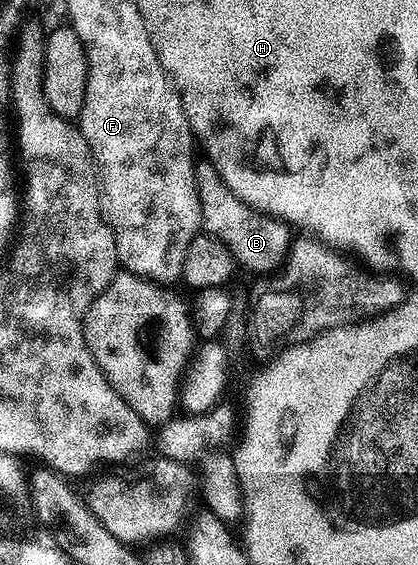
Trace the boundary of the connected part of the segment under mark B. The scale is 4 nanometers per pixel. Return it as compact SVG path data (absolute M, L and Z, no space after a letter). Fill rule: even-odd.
M208 164L198 165L195 172L199 204L201 205L201 225L204 233L218 238L231 252L234 263L253 274L269 276L284 263L291 245L291 230L286 223L278 218L270 218L241 202L227 184ZM290 233L290 234L289 234ZM274 269L274 270L273 270ZM273 270L273 271L272 271Z

